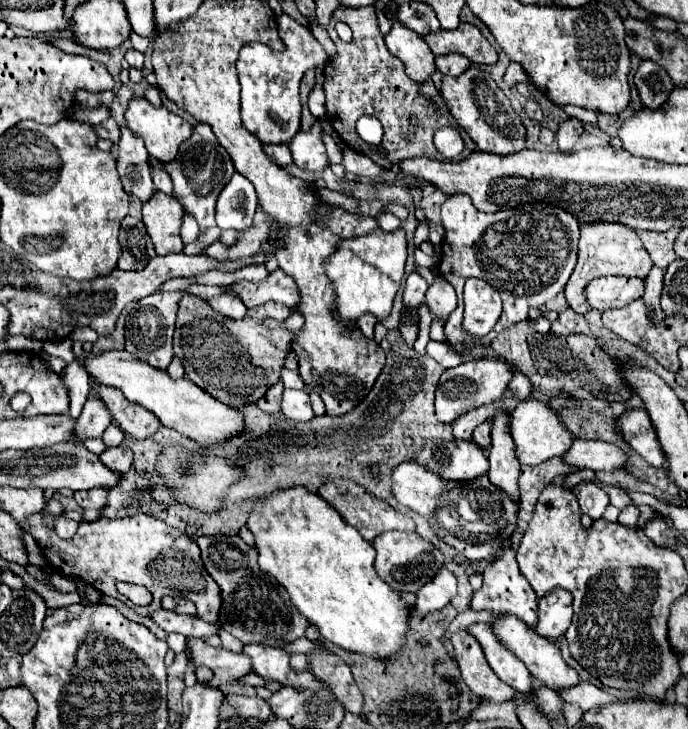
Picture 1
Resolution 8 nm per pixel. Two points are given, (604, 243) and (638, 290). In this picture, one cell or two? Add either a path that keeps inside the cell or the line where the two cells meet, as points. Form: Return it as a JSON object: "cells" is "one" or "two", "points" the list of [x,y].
{"cells":"two","points":[[593,309],[587,303],[587,298],[585,297],[585,289],[592,280],[611,275],[635,276],[645,279]]}

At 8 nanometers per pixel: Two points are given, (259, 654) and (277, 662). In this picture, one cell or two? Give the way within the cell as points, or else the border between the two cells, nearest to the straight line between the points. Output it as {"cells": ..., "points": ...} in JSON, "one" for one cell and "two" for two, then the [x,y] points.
{"cells":"one","points":[[268,656]]}

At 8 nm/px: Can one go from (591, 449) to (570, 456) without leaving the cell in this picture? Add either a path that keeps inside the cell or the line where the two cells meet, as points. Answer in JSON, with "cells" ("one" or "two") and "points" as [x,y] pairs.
{"cells":"one","points":[[582,456]]}

